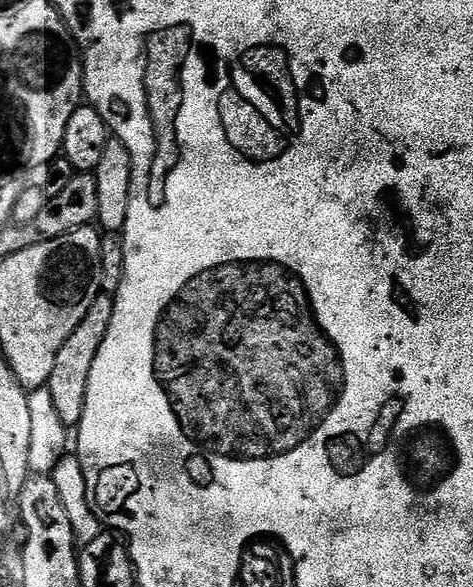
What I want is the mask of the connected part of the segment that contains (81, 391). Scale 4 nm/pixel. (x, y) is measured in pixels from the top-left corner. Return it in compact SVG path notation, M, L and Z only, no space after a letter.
M99 294L96 302L88 306L88 314L84 314L80 326L72 330L72 338L68 338L68 342L60 346L60 354L56 354L56 366L52 366L52 378L48 387L60 420L67 426L76 426L82 421L88 394L88 374L92 370L92 362L96 362L96 354L100 354L100 342L104 342L104 334L108 334L108 326L112 326L113 313L114 296Z

